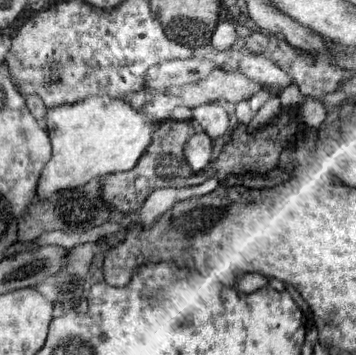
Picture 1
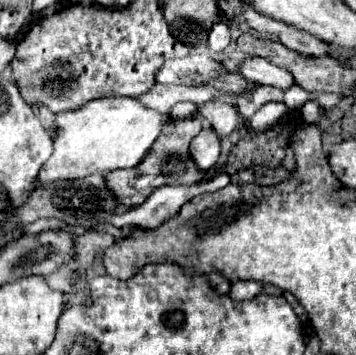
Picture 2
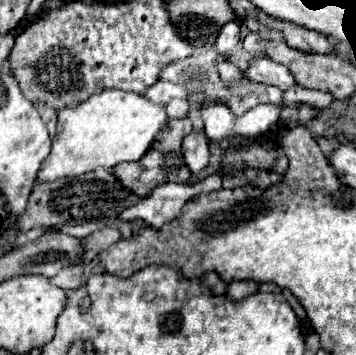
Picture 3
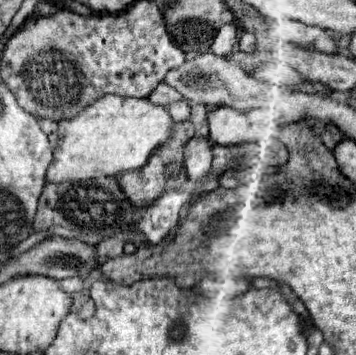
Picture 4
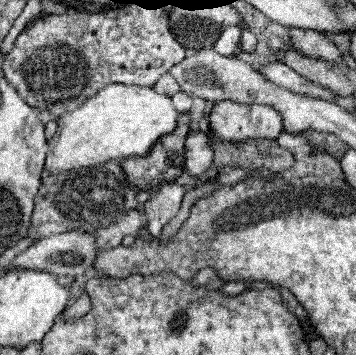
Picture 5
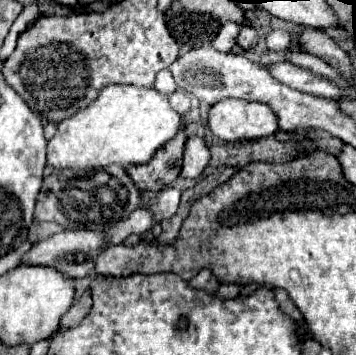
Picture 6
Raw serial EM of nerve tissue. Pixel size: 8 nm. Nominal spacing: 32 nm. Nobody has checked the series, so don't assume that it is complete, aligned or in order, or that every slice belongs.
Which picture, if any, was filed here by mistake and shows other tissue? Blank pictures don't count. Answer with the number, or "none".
none

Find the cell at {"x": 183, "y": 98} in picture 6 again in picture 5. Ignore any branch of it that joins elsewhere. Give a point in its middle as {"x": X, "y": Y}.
{"x": 182, "y": 101}

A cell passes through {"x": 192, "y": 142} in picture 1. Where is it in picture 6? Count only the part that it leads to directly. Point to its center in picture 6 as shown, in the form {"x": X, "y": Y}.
{"x": 197, "y": 154}

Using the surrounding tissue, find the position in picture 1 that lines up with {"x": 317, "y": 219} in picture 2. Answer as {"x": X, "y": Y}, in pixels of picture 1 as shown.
{"x": 319, "y": 214}

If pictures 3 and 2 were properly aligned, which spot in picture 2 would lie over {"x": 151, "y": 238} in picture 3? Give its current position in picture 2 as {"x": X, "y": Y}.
{"x": 146, "y": 243}

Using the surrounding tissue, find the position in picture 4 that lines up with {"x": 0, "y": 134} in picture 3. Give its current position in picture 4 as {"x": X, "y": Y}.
{"x": 1, "y": 142}

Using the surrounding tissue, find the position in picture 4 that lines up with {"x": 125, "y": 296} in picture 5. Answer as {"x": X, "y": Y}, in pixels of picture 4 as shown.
{"x": 128, "y": 301}

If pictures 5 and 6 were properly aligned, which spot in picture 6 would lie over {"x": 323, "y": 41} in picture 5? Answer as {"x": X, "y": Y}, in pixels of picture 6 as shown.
{"x": 327, "y": 40}

